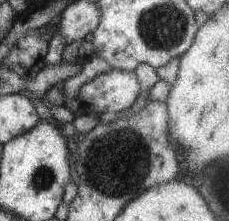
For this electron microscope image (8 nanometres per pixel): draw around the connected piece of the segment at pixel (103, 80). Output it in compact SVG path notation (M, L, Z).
M110 69L98 73L94 78L85 82L77 93L77 97L68 101L65 107L76 117L88 112L94 112L98 116L104 112L118 112L128 108L138 96L139 82L133 71Z

